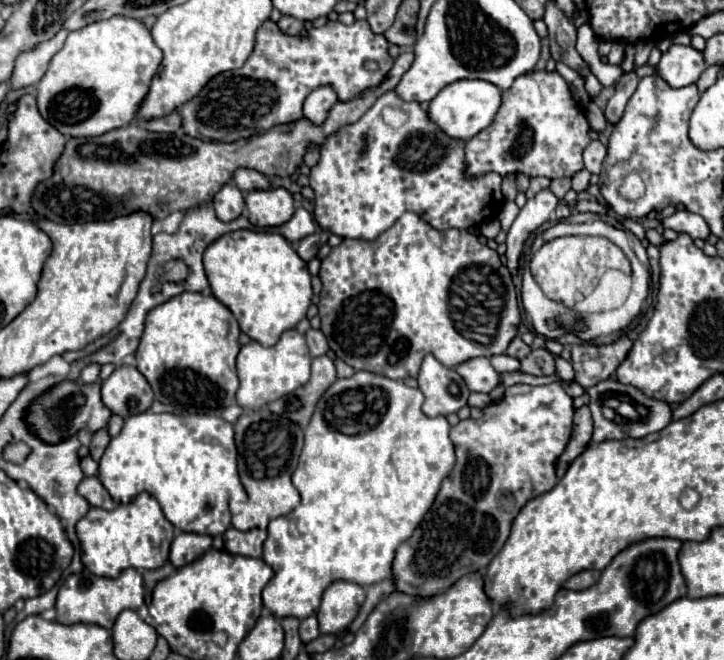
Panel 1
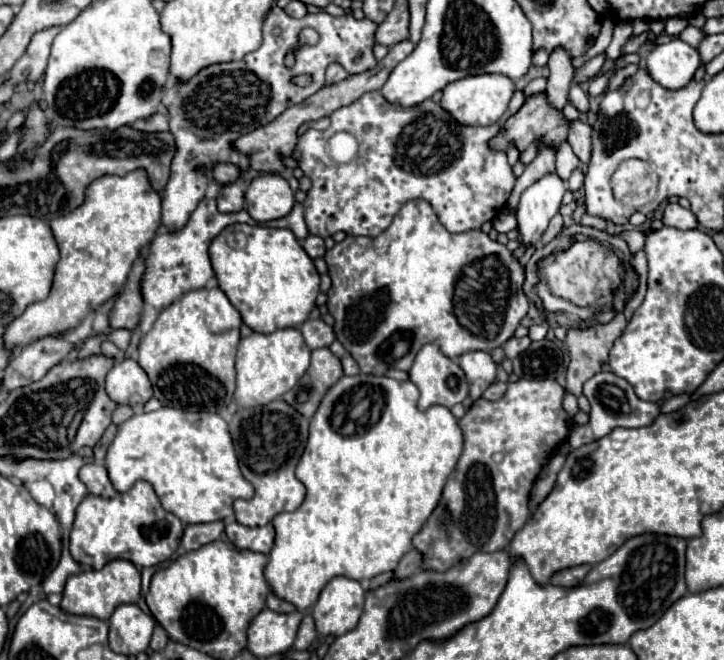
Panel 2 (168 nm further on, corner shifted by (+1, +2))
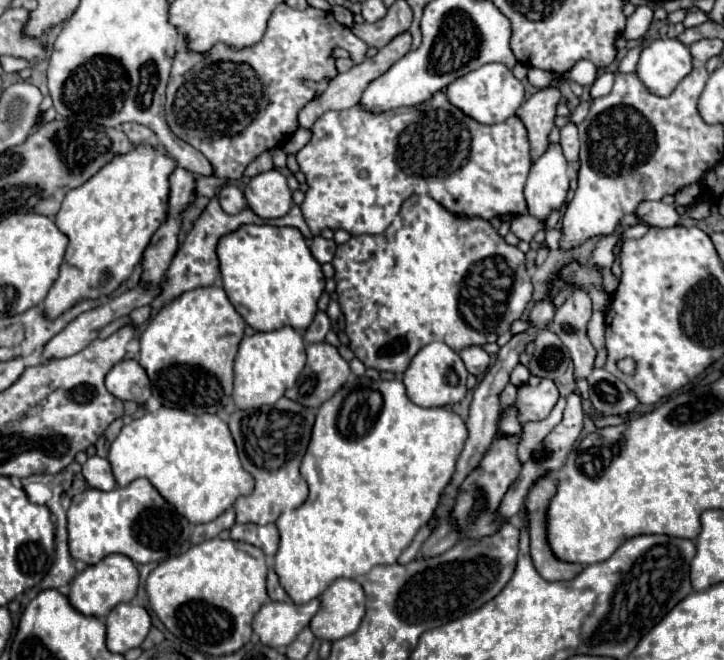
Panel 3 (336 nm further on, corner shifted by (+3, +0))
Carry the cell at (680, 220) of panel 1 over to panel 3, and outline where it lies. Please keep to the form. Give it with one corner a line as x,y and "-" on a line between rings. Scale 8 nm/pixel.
641,201
635,209
635,215
649,223
651,227
675,227
679,221
679,215
675,211
675,207
665,205
663,201

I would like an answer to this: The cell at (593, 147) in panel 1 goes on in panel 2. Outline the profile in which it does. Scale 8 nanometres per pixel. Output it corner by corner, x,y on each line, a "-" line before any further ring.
573,121
569,133
569,145
581,163
589,163
591,159
591,127
581,121

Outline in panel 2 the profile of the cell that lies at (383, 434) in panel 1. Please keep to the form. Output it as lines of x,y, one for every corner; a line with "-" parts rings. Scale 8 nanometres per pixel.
359,373
359,375
353,375
353,377
343,375
325,393
317,413
311,417
309,441
305,445
305,451
303,451
301,461
299,461
297,471
295,471
297,479
307,487
305,501
297,511
279,513
279,515
273,517
275,543
273,543
273,549
269,553
269,565
265,569
265,579
271,587
271,591
279,599
293,603
299,611
309,611
309,607
313,607
317,603
317,597
319,597
321,589
337,575
343,575
343,577
349,577
349,579
355,579
355,581
369,581
375,575
393,571
395,565
399,563
399,559
411,549
413,535
423,527
423,523
427,521
427,517
431,515
435,505
439,503
441,489
443,489
447,477
451,475
451,471
455,469
461,449
463,449
463,435
461,435
459,425
457,425
457,419
451,415
451,411
447,407
441,407
441,405
433,405
427,411
419,411
417,409
417,387
411,381
395,381
391,377
375,377
375,375
365,375
365,373

